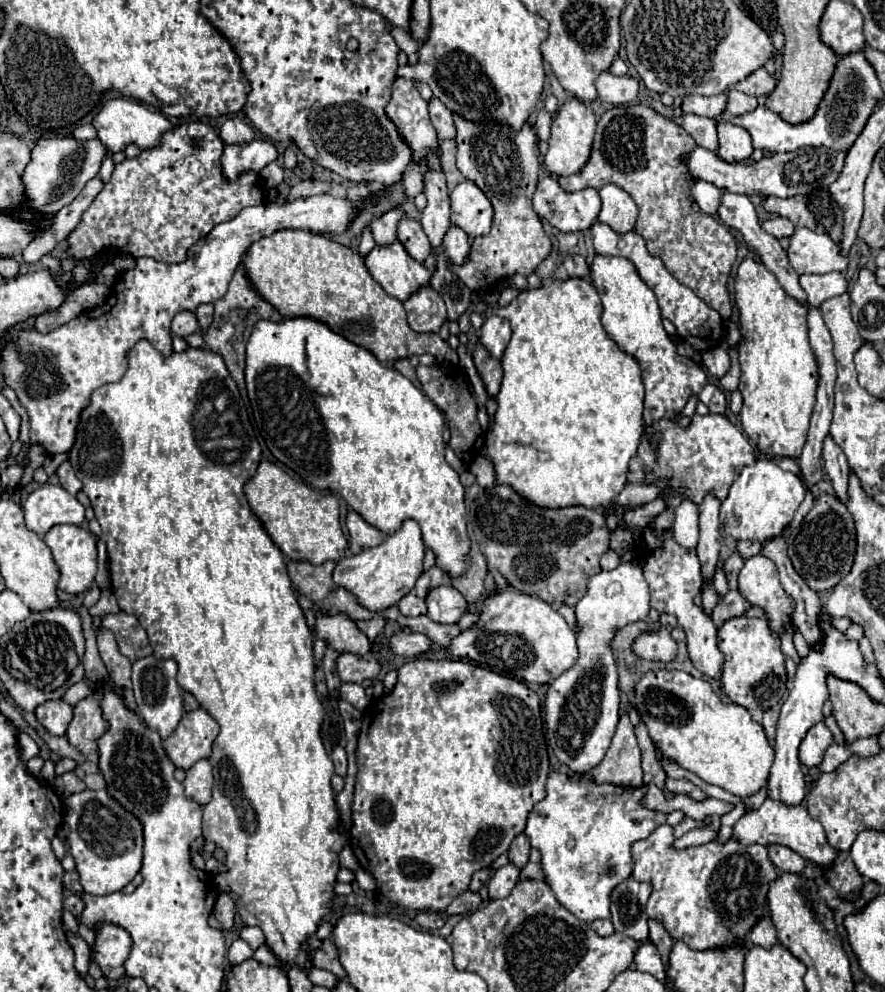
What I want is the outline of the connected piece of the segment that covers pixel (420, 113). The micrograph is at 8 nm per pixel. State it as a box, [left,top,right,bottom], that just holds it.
[386,77,440,163]

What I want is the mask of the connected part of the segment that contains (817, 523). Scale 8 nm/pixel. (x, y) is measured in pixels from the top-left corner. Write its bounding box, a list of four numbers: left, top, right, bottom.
[788,495,856,593]

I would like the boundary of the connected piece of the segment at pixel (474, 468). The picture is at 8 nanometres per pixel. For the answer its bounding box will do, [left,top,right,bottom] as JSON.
[470,457,496,489]

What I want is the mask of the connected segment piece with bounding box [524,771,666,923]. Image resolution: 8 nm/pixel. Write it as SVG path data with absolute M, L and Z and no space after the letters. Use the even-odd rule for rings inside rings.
M550 771L546 781L546 799L540 801L528 817L528 825L524 833L530 837L532 847L542 853L542 871L546 883L554 891L560 905L564 905L570 913L574 913L580 921L592 923L596 919L610 919L610 891L622 883L634 867L630 847L652 835L656 827L666 823L664 813L650 811L640 805L646 787L614 787L614 785L598 785L588 777L574 781L568 775L558 771Z

